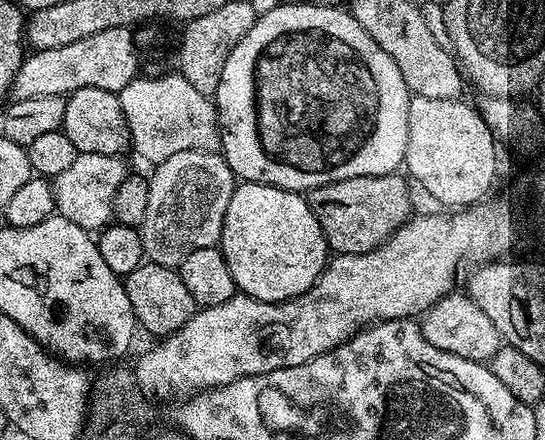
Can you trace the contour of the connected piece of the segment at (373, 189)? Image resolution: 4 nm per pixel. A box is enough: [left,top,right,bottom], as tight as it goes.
[306,174,413,256]

